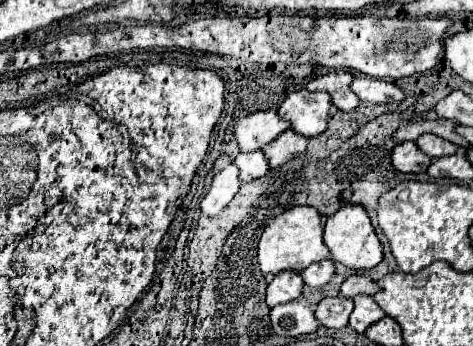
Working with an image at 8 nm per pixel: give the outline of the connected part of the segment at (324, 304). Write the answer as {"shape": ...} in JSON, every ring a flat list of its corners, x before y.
{"shape":[[335,296,335,298,323,298,319,302,315,318,325,328,345,328,351,312,353,312,353,300,347,300,345,296]]}

